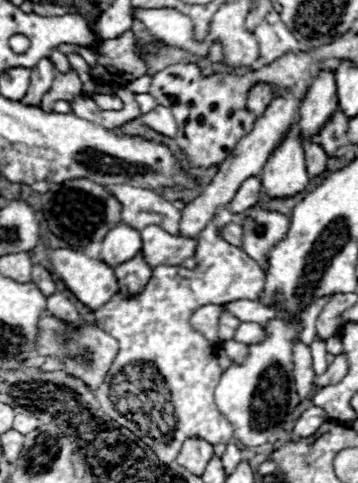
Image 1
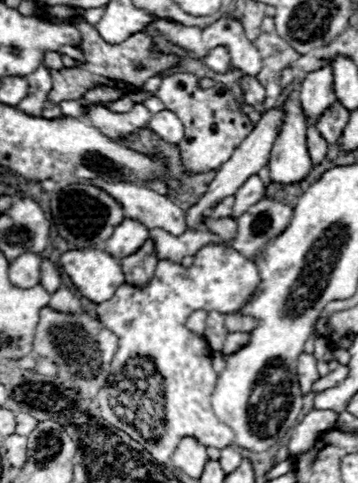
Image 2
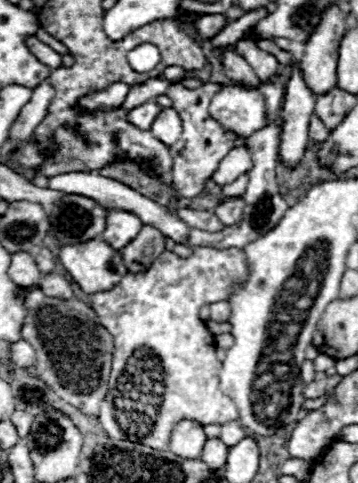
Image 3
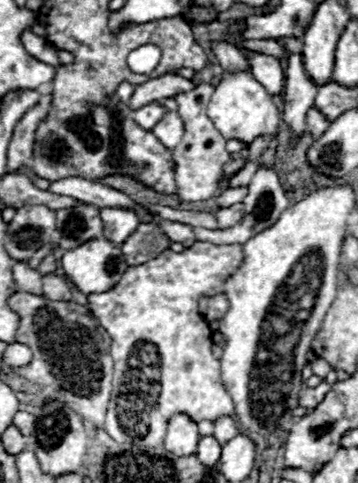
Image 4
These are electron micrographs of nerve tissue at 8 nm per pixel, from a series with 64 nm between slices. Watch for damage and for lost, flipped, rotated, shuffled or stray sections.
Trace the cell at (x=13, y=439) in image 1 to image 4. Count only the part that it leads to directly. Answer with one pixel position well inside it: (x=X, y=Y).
(x=31, y=477)

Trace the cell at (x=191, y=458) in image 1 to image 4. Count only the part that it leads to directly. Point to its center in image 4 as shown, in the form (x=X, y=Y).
(x=183, y=435)

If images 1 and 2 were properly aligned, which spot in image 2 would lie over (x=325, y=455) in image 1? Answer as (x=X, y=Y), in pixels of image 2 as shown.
(x=328, y=459)

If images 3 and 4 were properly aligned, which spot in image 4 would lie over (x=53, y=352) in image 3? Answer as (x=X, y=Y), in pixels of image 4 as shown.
(x=53, y=356)

